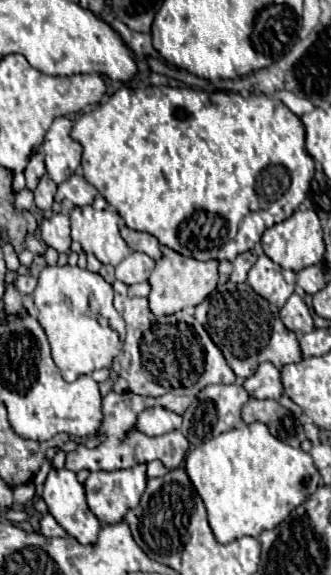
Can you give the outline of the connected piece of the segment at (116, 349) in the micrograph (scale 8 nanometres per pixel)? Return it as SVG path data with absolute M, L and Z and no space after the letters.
M45 266L37 278L33 292L37 320L47 332L53 360L67 382L75 382L83 374L109 368L121 352L125 338L125 322L113 306L113 288L101 274L79 266Z

